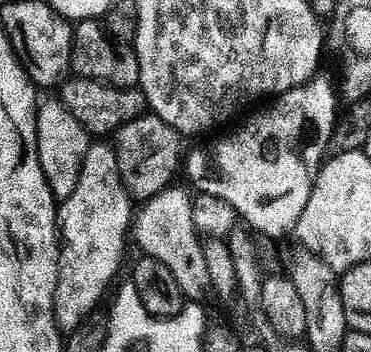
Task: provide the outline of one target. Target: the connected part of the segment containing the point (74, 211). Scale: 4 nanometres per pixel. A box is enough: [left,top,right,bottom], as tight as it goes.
[54,142,132,330]

